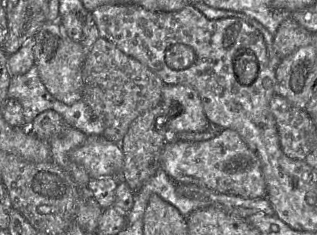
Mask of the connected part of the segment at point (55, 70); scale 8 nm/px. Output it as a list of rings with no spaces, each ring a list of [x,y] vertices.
[[[46,21],[33,38],[35,40],[34,64],[49,93],[66,105],[81,101],[83,93],[82,68],[87,56],[81,43],[69,38],[58,21]]]

